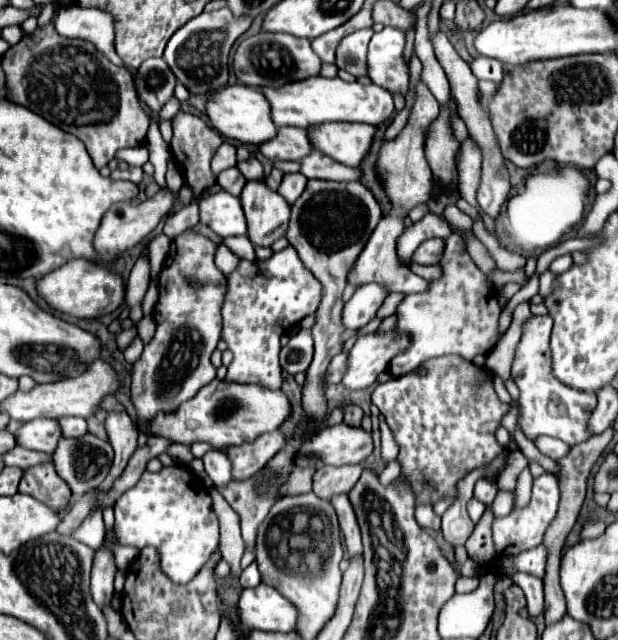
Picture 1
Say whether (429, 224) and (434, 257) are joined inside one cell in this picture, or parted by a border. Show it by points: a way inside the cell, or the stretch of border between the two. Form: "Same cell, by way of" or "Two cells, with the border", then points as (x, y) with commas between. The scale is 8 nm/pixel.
Two cells, with the border (410, 263), (412, 255), (416, 252), (416, 249), (424, 241), (433, 238), (440, 238), (444, 240)

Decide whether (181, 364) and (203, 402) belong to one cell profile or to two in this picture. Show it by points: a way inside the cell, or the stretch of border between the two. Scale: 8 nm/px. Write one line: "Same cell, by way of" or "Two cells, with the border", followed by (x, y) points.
Two cells, with the border (164, 414), (175, 413), (181, 404), (195, 397), (196, 393), (199, 393), (200, 389), (204, 388), (204, 385), (207, 385), (216, 378)

